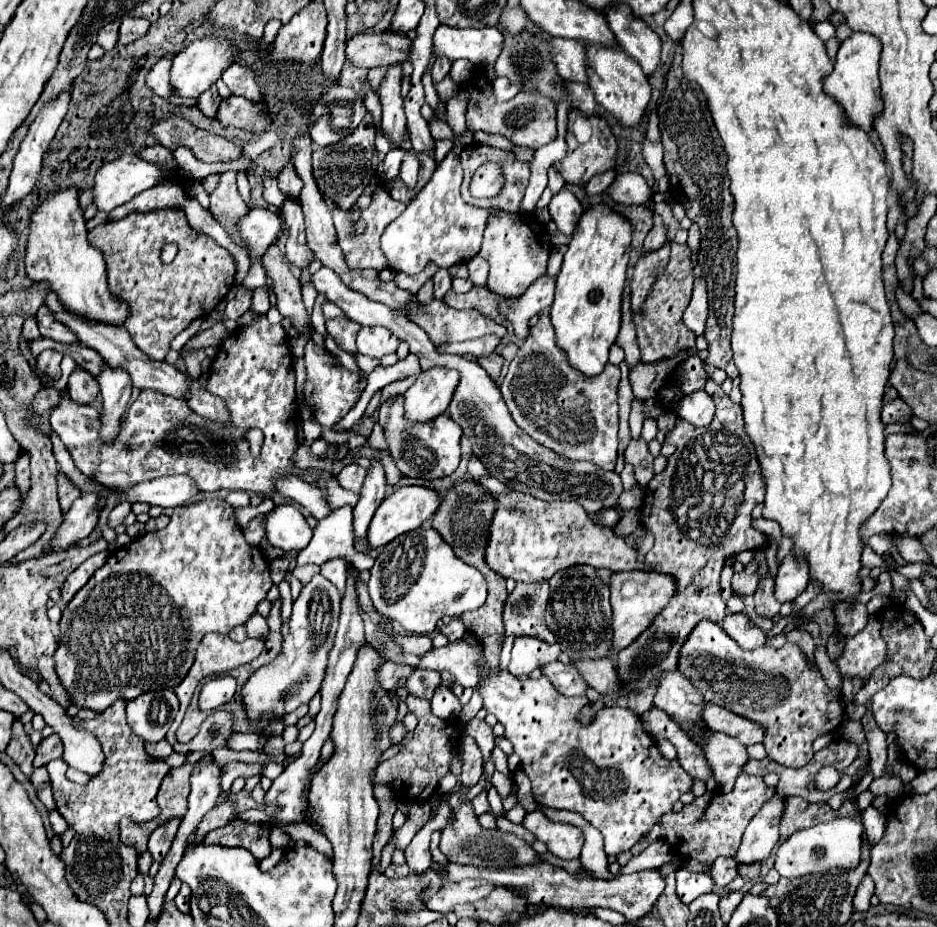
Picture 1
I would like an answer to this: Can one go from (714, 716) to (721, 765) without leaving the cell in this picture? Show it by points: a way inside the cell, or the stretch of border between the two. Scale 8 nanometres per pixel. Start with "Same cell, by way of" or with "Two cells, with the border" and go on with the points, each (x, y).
Two cells, with the border (707, 730), (729, 735), (730, 737), (738, 739), (740, 743), (743, 743), (745, 746), (747, 746)

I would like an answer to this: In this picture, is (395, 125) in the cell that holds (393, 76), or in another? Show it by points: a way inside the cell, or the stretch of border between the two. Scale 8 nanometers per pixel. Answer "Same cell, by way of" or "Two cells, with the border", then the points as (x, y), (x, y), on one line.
Same cell, by way of (399, 119)

